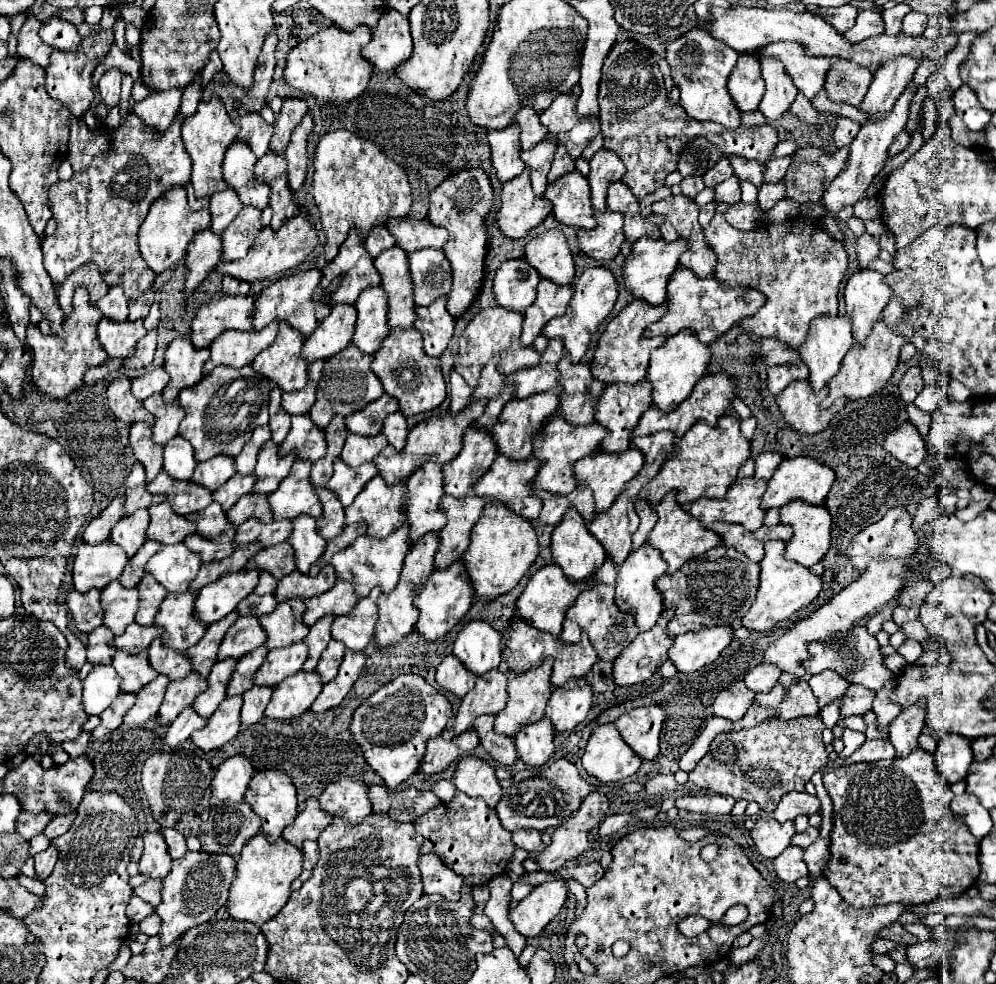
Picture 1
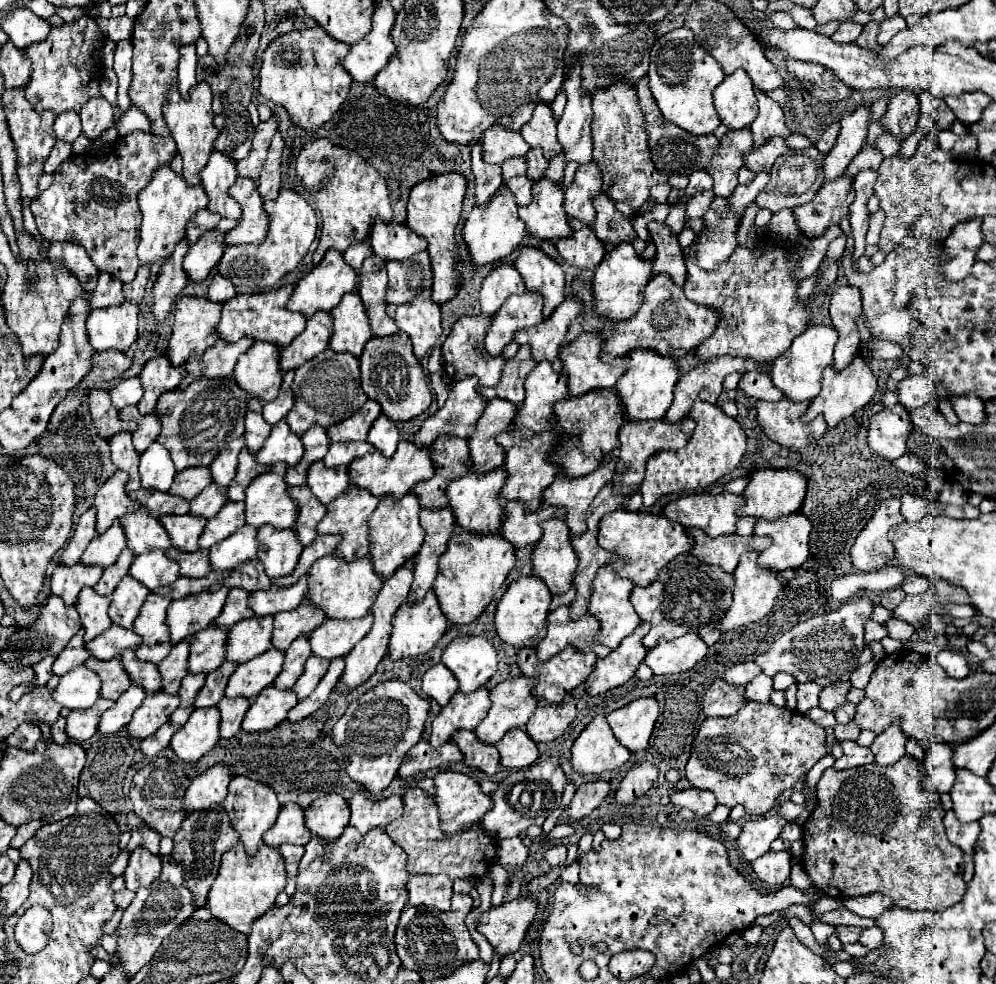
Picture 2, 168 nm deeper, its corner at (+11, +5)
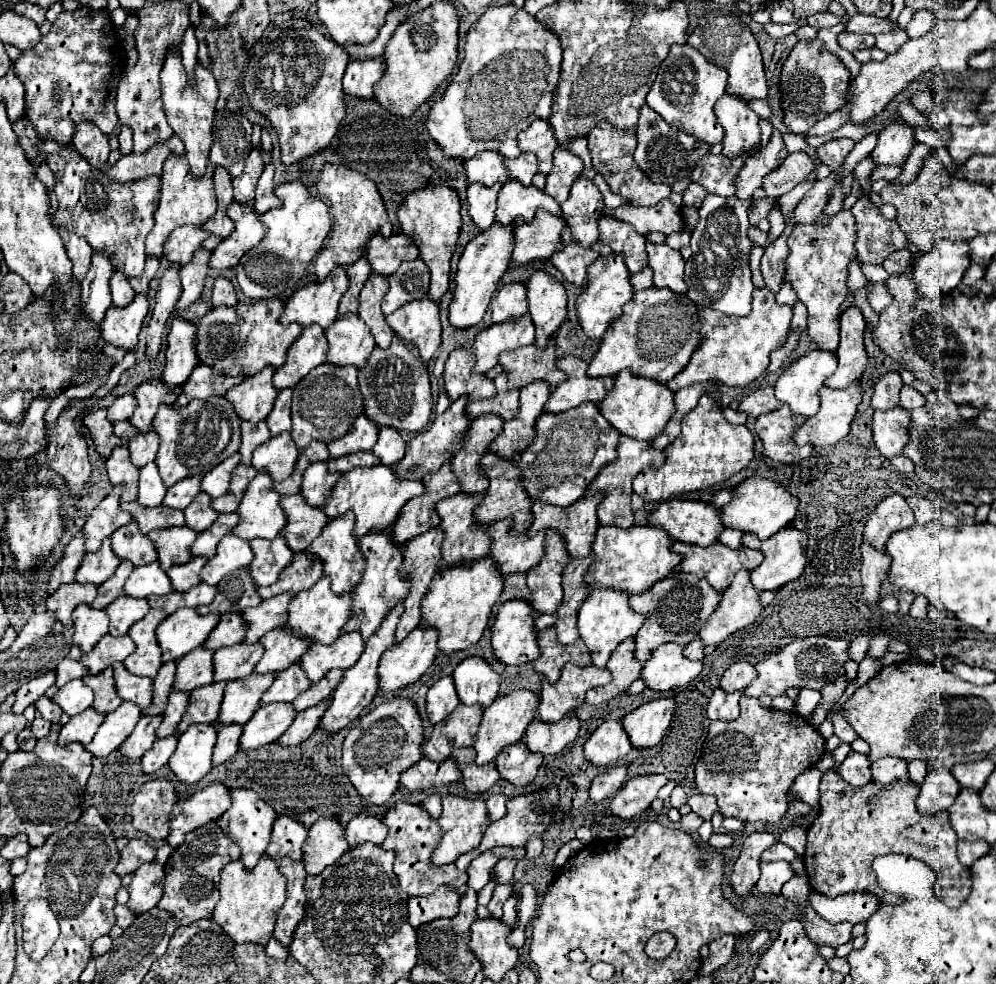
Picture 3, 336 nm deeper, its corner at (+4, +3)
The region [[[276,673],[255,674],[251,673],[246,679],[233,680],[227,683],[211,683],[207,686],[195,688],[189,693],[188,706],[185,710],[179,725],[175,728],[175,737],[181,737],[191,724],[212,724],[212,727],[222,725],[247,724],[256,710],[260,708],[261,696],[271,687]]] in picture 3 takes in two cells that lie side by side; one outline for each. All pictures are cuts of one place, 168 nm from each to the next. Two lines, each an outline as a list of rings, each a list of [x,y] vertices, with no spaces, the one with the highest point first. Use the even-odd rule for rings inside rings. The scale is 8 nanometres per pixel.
[[[251,673],[246,679],[233,680],[225,685],[219,716],[212,727],[247,724],[260,708],[261,696],[271,687],[276,673]]]
[[[211,683],[189,693],[188,706],[175,728],[175,737],[181,737],[191,724],[213,725],[219,716],[225,685],[226,683]]]

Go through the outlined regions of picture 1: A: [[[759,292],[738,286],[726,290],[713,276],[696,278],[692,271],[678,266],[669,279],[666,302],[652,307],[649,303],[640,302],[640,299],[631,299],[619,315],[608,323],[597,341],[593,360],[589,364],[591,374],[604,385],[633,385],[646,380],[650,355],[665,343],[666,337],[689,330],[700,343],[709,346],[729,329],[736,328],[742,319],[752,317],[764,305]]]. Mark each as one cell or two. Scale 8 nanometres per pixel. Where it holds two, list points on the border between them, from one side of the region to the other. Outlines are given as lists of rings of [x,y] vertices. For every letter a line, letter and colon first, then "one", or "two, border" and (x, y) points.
A: two, border (666, 302), (664, 312), (642, 332), (646, 337), (666, 336)

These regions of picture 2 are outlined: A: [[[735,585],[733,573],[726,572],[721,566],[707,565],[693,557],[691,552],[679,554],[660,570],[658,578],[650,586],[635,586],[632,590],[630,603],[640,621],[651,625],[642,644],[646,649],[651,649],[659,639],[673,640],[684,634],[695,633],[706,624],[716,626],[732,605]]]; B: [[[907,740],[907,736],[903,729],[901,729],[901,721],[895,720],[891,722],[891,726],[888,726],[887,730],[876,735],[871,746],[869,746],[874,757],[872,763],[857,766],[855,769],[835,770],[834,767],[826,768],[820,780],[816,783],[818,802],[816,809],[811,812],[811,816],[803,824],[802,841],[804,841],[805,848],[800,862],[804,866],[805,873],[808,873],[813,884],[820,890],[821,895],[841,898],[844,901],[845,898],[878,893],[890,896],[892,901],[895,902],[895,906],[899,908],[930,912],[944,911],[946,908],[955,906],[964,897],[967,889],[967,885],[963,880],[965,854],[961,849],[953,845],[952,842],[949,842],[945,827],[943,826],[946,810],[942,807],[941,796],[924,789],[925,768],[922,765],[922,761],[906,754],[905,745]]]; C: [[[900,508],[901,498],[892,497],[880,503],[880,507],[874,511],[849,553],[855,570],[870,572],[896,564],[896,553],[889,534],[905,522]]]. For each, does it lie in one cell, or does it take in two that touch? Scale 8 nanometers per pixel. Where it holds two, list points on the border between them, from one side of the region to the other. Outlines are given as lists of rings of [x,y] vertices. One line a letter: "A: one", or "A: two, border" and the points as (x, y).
A: one
B: two, border (906, 754), (889, 765), (879, 765), (874, 761)
C: one

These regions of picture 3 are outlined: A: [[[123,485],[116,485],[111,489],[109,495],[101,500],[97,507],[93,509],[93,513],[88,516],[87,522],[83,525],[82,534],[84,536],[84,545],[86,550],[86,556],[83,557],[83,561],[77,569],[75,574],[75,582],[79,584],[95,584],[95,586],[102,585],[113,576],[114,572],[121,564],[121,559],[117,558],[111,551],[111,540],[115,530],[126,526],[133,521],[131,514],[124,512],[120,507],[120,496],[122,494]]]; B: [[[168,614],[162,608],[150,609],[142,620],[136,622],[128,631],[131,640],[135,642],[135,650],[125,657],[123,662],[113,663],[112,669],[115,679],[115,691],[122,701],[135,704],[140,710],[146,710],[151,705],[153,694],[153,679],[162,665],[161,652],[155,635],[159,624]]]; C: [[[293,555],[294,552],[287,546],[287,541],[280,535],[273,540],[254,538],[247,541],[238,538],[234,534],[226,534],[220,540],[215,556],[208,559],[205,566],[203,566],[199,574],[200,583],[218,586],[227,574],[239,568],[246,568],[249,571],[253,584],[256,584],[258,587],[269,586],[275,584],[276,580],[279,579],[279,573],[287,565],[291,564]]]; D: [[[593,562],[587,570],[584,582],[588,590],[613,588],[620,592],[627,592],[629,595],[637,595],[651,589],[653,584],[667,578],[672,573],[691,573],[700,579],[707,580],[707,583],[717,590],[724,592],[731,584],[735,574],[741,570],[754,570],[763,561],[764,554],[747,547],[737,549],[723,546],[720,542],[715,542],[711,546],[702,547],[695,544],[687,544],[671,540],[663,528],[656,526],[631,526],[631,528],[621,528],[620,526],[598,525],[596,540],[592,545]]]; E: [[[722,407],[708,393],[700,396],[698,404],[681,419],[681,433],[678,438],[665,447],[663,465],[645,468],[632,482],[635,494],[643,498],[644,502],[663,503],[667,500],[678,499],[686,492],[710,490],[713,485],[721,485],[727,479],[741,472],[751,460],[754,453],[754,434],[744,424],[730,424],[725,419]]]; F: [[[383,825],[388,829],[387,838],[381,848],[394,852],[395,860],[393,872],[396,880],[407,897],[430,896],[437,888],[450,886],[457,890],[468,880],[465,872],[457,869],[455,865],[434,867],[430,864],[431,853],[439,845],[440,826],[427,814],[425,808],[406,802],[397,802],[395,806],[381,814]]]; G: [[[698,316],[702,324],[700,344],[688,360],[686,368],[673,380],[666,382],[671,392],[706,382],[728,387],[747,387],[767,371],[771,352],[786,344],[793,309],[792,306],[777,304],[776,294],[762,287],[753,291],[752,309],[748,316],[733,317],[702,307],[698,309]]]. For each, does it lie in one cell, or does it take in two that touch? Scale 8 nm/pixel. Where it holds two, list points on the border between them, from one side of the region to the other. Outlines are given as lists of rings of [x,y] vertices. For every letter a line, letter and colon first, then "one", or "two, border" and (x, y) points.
A: two, border (109, 538), (107, 537), (94, 551), (86, 553)
B: two, border (123, 662), (122, 664), (132, 673), (152, 679)
C: two, border (248, 541), (247, 543), (252, 552), (252, 559), (246, 567)
D: two, border (673, 540), (670, 548), (680, 556), (678, 563), (673, 568), (674, 572)
E: one
F: one
G: one

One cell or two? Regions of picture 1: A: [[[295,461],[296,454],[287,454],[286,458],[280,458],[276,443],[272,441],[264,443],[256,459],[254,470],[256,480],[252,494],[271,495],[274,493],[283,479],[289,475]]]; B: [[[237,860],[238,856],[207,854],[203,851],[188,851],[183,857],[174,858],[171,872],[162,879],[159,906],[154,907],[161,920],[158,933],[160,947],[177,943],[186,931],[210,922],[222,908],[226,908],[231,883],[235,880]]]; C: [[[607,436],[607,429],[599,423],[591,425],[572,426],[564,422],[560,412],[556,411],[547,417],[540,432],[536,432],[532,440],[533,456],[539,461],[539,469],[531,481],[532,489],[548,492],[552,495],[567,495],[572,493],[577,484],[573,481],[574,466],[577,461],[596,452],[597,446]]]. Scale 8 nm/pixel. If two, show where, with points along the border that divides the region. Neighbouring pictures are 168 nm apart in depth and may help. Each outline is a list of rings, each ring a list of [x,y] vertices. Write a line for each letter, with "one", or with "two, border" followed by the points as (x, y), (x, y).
A: one
B: one
C: one

